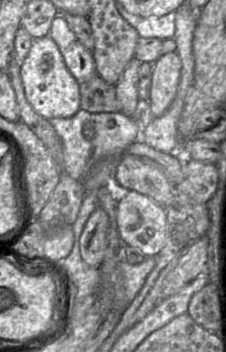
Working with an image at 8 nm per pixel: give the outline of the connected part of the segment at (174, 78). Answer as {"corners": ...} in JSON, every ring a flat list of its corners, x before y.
{"corners":[[176,52,161,55,152,64,149,101,153,117,163,115,174,101,180,82,181,67]]}

